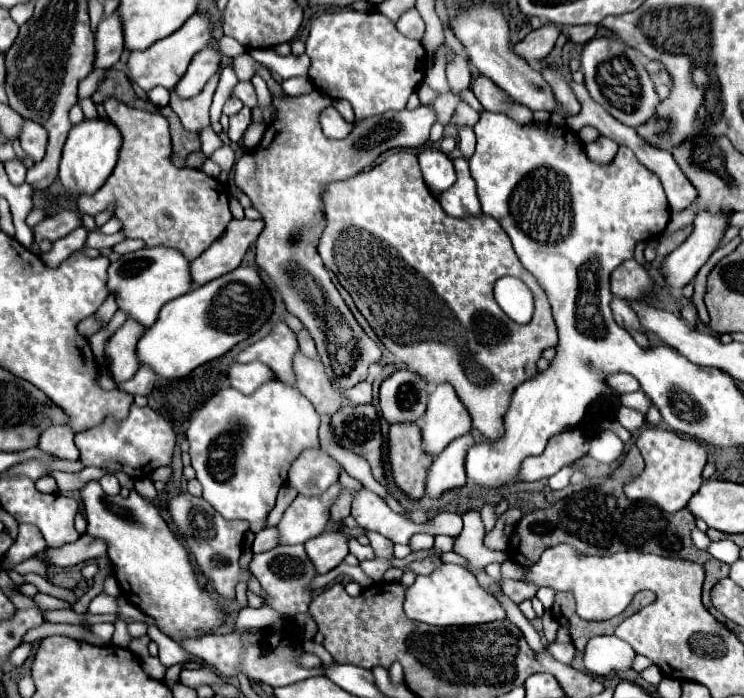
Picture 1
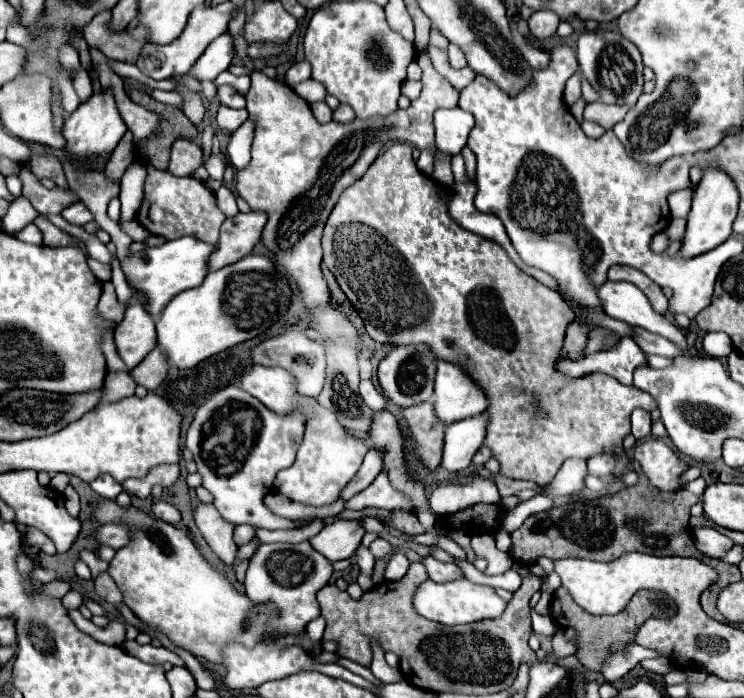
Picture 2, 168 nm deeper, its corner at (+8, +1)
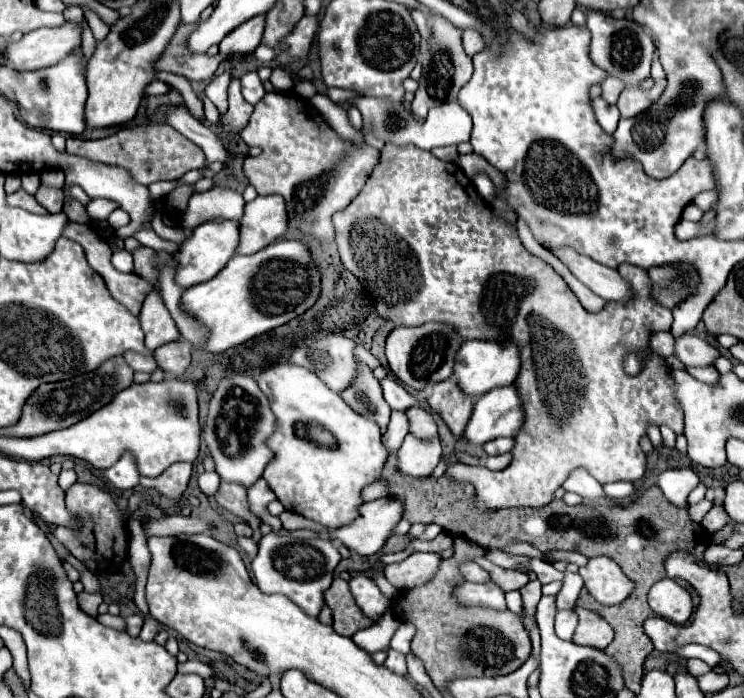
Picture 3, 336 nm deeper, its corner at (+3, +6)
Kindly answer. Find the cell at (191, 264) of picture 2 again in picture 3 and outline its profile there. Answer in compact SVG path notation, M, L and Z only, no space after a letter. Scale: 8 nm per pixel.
M207 221L193 229L193 233L179 245L177 253L173 253L173 259L177 261L177 273L175 281L181 285L181 289L189 289L197 283L205 283L211 277L215 277L225 263L233 257L235 247L239 241L239 221Z

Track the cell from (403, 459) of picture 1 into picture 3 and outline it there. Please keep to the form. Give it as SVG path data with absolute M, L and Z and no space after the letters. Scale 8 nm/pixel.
M453 379L437 383L427 403L445 421L445 425L451 429L455 437L463 435L463 429L473 411L473 399L465 397Z

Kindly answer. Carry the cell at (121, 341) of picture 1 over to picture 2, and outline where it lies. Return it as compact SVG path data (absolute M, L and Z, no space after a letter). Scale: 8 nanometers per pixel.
M132 302L126 310L124 320L114 330L114 340L120 358L132 370L144 356L154 350L156 344L156 326L146 308L138 302Z

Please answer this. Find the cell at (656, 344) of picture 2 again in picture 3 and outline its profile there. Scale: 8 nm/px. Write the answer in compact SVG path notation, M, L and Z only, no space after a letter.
M687 333L675 337L675 357L685 365L711 365L713 359L719 357L719 351L707 341Z

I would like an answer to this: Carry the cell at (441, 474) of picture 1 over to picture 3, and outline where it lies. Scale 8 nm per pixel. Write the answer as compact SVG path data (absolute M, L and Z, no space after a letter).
M515 385L497 387L481 395L465 427L465 441L485 445L497 437L513 437L523 425L523 411Z

